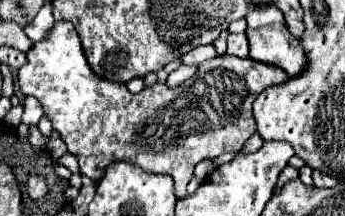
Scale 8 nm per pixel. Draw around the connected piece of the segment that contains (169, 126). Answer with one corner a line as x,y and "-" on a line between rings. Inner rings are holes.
55,22
49,34
29,48
27,62
19,70
21,92
25,96
35,96
41,102
45,118
61,134
67,144
67,150
77,158
83,176
89,176
97,182
103,176
107,164
123,160
143,168
149,174
173,176
177,198
187,196
187,184
193,178
197,162
205,158
217,158
225,152
237,154
243,148
243,144
257,130
257,122
253,118
255,98
267,86
285,82
285,78
287,74
279,66
269,66
253,58
237,58
225,54
201,64
197,72
177,88
153,84
151,88
145,88
139,94
131,94
125,84
107,82
93,74
91,66
85,60
81,40
71,22

